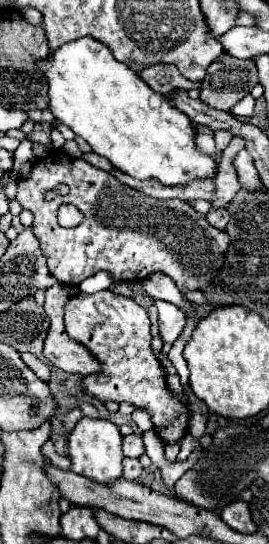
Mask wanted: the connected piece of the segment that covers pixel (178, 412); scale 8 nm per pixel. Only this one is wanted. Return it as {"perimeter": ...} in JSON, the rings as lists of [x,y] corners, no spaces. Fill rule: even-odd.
{"perimeter":[[[110,289],[92,295],[78,293],[76,297],[70,297],[64,307],[64,323],[68,335],[82,343],[100,363],[98,373],[82,379],[88,395],[100,401],[126,401],[136,409],[146,409],[162,443],[178,443],[188,433],[190,409],[168,387],[164,367],[152,353],[150,319],[142,305],[134,299],[116,295]]]}

